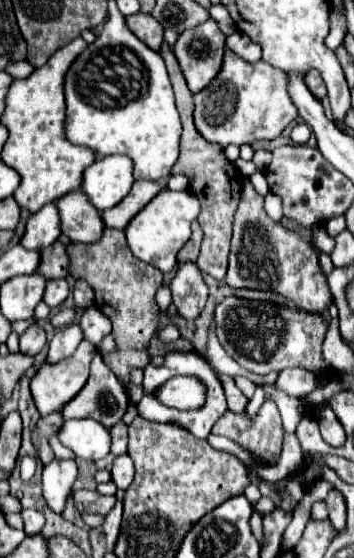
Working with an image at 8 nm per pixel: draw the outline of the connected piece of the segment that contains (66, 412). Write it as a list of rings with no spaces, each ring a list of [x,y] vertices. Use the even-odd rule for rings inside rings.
[[[95,354],[93,362],[91,362],[91,376],[87,380],[87,384],[81,388],[81,392],[69,400],[69,404],[65,404],[65,408],[61,408],[61,416],[63,420],[69,418],[91,418],[99,424],[103,424],[105,428],[111,428],[113,424],[117,424],[125,410],[129,406],[129,398],[125,392],[125,386],[121,386],[121,382],[113,376],[111,368],[101,360],[101,354]]]

